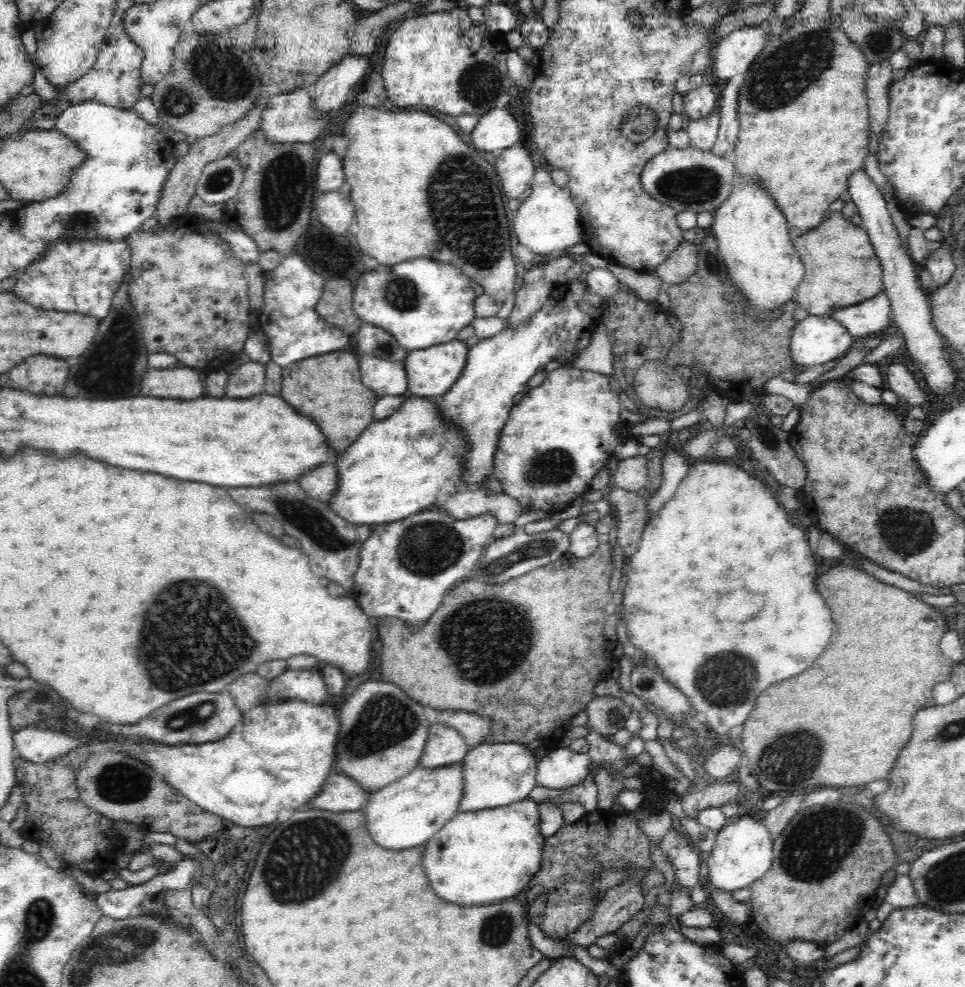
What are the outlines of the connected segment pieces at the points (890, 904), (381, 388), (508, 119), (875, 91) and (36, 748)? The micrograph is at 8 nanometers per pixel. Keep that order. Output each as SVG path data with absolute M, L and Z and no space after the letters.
M897 874L892 884L887 886L885 898L875 906L876 920L882 922L892 911L918 904L918 895L915 894L909 874Z
M351 343L352 352L358 356L362 382L370 386L379 397L401 396L407 388L407 374L402 362L394 362L360 351Z
M500 105L496 107L496 110L484 113L471 136L474 148L486 150L486 152L496 152L496 150L504 150L519 144L520 128L512 115L508 114L506 110L502 110L502 105Z
M889 58L871 64L870 72L868 72L868 80L866 80L866 94L868 94L868 109L870 109L869 121L871 132L876 136L882 136L884 126L887 122L887 114L889 112L888 90L892 84L892 64Z
M32 726L13 732L13 745L16 757L33 762L34 765L46 765L56 758L62 758L71 750L91 746L71 739L71 736L59 735L58 732Z

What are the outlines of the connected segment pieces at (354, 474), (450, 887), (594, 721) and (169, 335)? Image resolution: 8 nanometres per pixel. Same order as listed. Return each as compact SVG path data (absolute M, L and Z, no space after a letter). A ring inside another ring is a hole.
M412 395L402 402L393 415L375 420L362 436L334 462L338 469L338 492L334 494L330 510L339 518L350 523L386 524L412 516L414 513L428 511L435 506L438 497L443 494L456 494L460 490L459 460L467 451L467 442L461 432L449 426L437 412L437 398L423 399Z
M524 799L508 806L490 808L474 812L459 812L430 837L423 845L422 867L428 883L436 894L448 902L460 906L480 907L502 899L521 896L524 888L533 881L541 870L541 856L544 835L540 833L539 804L532 799Z
M610 695L595 696L588 702L589 726L604 738L611 738L625 728L631 706L622 698Z
M184 214L177 219L170 228L151 227L146 231L134 231L127 236L127 245L131 252L131 284L129 294L131 297L131 307L138 313L140 323L142 324L144 342L150 353L165 352L173 354L181 362L182 366L190 367L199 371L213 371L219 369L229 369L229 364L235 352L242 350L246 340L249 338L250 319L248 319L248 311L251 308L249 302L247 279L245 276L245 263L236 256L236 253L230 248L228 242L219 238L212 230L208 230L205 221L194 215ZM150 263L150 268L142 267L142 264Z

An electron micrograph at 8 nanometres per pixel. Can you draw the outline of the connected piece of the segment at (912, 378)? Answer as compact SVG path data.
M890 363L883 374L882 389L888 389L898 395L901 402L911 407L922 406L928 402L926 388L918 379L916 373L911 373L900 363Z

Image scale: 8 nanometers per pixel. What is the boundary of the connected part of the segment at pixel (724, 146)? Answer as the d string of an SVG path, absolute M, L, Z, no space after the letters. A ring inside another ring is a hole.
M728 84L722 92L720 109L716 111L720 115L720 126L711 153L718 158L733 161L735 158L734 150L738 136L737 94L740 87L740 84Z

